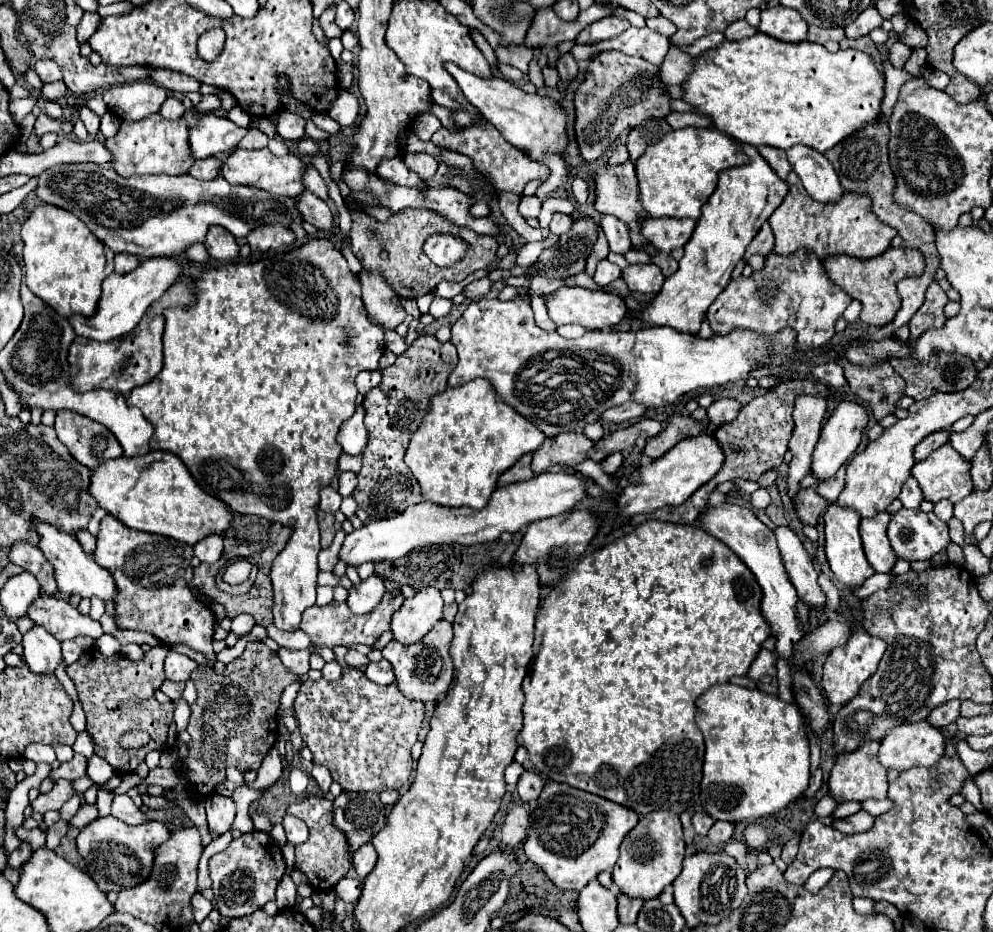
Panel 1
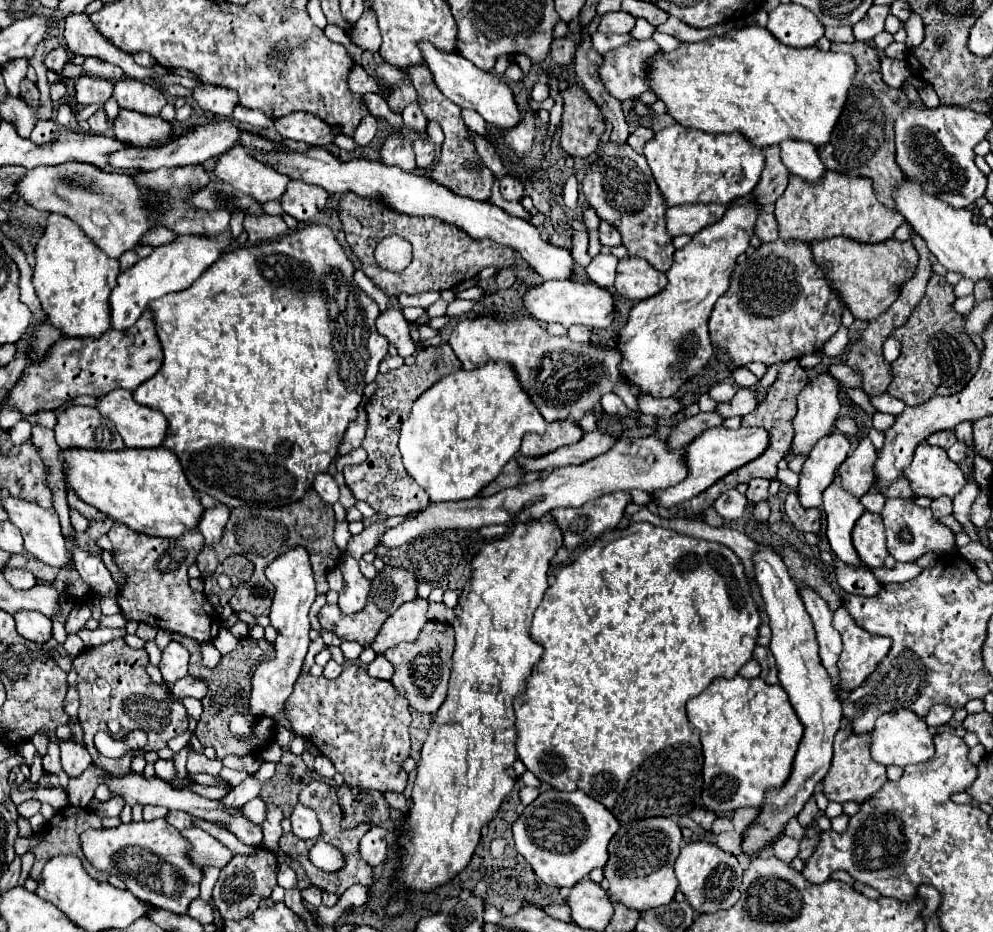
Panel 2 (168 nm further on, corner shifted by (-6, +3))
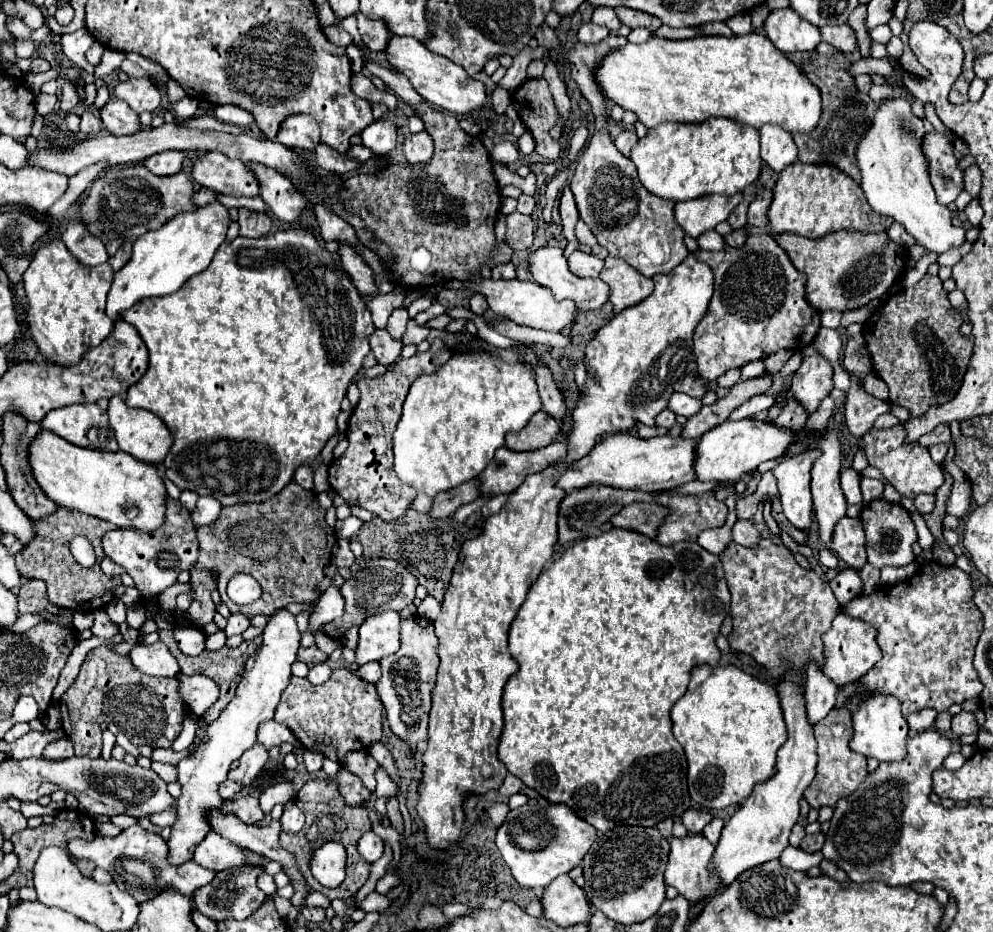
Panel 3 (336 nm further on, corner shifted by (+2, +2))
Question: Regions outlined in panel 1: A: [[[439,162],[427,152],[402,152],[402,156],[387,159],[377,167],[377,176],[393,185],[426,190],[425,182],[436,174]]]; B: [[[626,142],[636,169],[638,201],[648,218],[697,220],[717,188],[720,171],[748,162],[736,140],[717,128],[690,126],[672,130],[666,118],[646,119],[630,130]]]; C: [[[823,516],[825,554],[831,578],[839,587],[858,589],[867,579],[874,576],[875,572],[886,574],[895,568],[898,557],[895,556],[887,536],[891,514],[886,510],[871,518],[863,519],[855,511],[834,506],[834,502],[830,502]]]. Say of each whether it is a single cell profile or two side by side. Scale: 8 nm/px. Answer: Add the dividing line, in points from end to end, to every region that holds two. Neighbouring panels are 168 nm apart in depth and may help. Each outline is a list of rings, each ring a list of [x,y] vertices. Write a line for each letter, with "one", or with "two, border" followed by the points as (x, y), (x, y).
A: two, border (402, 156), (402, 161), (419, 177), (425, 180)
B: two, border (671, 129), (657, 142), (651, 144), (636, 159), (635, 163)
C: two, border (861, 518), (858, 532), (864, 555), (868, 563), (876, 571)

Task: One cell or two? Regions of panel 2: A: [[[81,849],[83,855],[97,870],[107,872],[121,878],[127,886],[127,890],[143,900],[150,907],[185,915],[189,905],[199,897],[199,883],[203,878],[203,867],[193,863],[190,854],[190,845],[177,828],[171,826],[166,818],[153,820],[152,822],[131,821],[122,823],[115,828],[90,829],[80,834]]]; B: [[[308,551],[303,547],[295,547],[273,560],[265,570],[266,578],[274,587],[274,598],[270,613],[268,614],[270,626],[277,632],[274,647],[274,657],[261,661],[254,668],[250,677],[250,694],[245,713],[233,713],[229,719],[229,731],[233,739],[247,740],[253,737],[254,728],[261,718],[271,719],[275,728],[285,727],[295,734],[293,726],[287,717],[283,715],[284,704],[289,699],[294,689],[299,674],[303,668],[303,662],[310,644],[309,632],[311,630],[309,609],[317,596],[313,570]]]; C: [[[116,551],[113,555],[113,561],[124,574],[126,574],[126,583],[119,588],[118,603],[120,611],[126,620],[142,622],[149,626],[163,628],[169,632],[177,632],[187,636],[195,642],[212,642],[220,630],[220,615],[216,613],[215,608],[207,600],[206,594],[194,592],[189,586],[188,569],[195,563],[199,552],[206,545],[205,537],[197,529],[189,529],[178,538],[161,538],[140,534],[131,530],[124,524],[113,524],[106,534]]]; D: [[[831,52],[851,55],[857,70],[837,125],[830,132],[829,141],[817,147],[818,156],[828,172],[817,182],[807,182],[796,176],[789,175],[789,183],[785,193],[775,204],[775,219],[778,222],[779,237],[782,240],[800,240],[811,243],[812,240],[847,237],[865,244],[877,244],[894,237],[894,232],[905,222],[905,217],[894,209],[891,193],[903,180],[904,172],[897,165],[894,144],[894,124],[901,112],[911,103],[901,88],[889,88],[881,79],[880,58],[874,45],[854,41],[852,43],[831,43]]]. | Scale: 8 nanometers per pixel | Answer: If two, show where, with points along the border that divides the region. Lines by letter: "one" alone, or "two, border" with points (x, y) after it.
A: one
B: one
C: one
D: two, border (828, 171), (868, 177), (874, 195), (893, 209)

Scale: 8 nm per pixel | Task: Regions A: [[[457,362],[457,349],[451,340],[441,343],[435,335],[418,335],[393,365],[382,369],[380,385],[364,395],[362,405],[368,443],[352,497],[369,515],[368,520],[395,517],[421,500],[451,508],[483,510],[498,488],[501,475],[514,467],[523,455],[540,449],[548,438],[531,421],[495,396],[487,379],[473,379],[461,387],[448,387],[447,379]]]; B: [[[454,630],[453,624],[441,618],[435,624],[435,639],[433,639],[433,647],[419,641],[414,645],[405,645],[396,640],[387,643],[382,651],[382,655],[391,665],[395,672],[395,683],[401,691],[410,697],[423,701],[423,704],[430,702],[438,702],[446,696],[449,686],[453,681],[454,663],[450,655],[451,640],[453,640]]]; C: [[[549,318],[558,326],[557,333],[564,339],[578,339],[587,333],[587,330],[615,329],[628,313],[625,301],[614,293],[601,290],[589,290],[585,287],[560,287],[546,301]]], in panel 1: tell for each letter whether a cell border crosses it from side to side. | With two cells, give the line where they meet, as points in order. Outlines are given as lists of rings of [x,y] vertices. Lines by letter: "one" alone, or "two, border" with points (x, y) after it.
A: two, border (448, 387), (430, 400), (430, 407), (404, 452), (403, 460), (418, 483), (423, 499)
B: one
C: two, border (558, 326), (568, 322), (575, 322), (587, 329)

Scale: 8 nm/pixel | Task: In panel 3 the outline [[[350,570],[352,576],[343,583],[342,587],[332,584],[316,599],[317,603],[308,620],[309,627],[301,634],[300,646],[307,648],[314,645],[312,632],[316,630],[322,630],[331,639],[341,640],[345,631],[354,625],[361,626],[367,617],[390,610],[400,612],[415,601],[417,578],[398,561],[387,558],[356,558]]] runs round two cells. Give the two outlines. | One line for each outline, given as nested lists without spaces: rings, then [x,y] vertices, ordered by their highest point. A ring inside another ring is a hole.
[[[356,558],[350,570],[352,576],[340,587],[342,597],[345,599],[344,614],[322,626],[322,632],[331,639],[341,640],[345,631],[354,625],[361,626],[365,619],[371,615],[378,615],[390,610],[400,612],[415,601],[417,578],[398,561],[387,558]]]
[[[337,585],[328,587],[320,597],[318,597],[314,610],[309,616],[309,627],[301,634],[301,645],[304,648],[314,645],[315,640],[312,632],[322,630],[322,626],[329,621],[333,621],[344,614],[345,599],[342,597],[341,589]]]

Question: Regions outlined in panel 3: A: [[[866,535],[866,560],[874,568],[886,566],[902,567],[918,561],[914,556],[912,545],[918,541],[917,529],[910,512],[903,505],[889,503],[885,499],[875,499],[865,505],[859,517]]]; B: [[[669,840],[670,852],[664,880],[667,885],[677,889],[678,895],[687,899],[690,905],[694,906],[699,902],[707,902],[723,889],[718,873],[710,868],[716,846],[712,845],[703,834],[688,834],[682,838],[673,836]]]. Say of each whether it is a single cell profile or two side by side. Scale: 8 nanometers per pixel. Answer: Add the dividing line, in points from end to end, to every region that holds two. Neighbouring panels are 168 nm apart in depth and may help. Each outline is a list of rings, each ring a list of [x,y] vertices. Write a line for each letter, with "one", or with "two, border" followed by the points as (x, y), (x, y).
A: one
B: one

